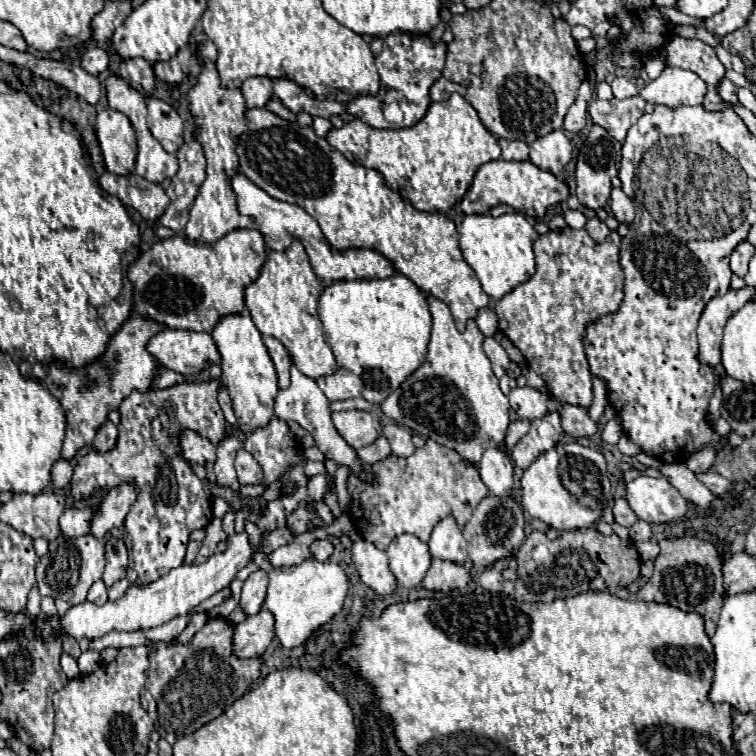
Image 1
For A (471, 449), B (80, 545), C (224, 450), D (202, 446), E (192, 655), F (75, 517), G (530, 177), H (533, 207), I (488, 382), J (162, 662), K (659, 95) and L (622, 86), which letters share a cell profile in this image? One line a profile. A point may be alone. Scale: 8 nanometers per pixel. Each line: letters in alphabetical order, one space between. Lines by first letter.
A I
B
C
D
E J
F
G H
K
L

